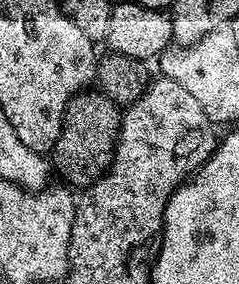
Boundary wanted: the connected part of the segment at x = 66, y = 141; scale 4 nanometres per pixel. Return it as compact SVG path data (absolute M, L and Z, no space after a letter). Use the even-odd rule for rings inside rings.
M84 90L71 99L65 110L63 129L53 149L53 168L68 180L64 181L72 189L86 190L110 168L111 160L115 157L115 143L119 141L120 119L120 105L114 104L104 92Z

